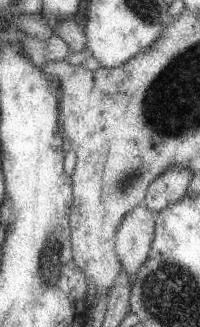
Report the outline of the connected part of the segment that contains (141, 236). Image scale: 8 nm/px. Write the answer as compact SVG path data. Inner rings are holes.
M143 204L134 206L123 217L114 236L114 251L122 269L134 277L147 256L154 235L154 215Z

